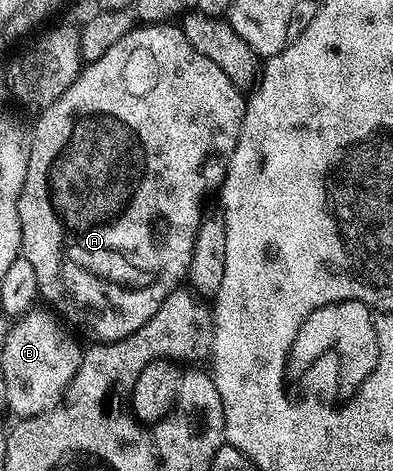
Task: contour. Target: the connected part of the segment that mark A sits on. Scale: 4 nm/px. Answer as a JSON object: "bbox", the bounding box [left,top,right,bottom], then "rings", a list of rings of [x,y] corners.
{"bbox":[16,23,246,343],"rings":[[[144,23],[133,27],[128,34],[102,59],[85,64],[80,74],[66,87],[66,91],[58,100],[39,110],[40,118],[36,126],[30,129],[30,144],[28,146],[28,166],[26,167],[26,183],[22,183],[20,198],[16,201],[18,219],[20,220],[20,247],[22,256],[30,259],[35,288],[49,301],[51,308],[69,326],[77,325],[92,343],[117,341],[126,339],[176,289],[188,276],[190,259],[194,255],[194,239],[198,235],[198,227],[202,220],[200,204],[208,192],[219,190],[228,174],[228,164],[234,155],[234,147],[238,143],[240,124],[244,121],[244,106],[246,97],[235,83],[206,55],[194,51],[190,47],[190,39],[186,39],[183,28],[176,23]]]}

